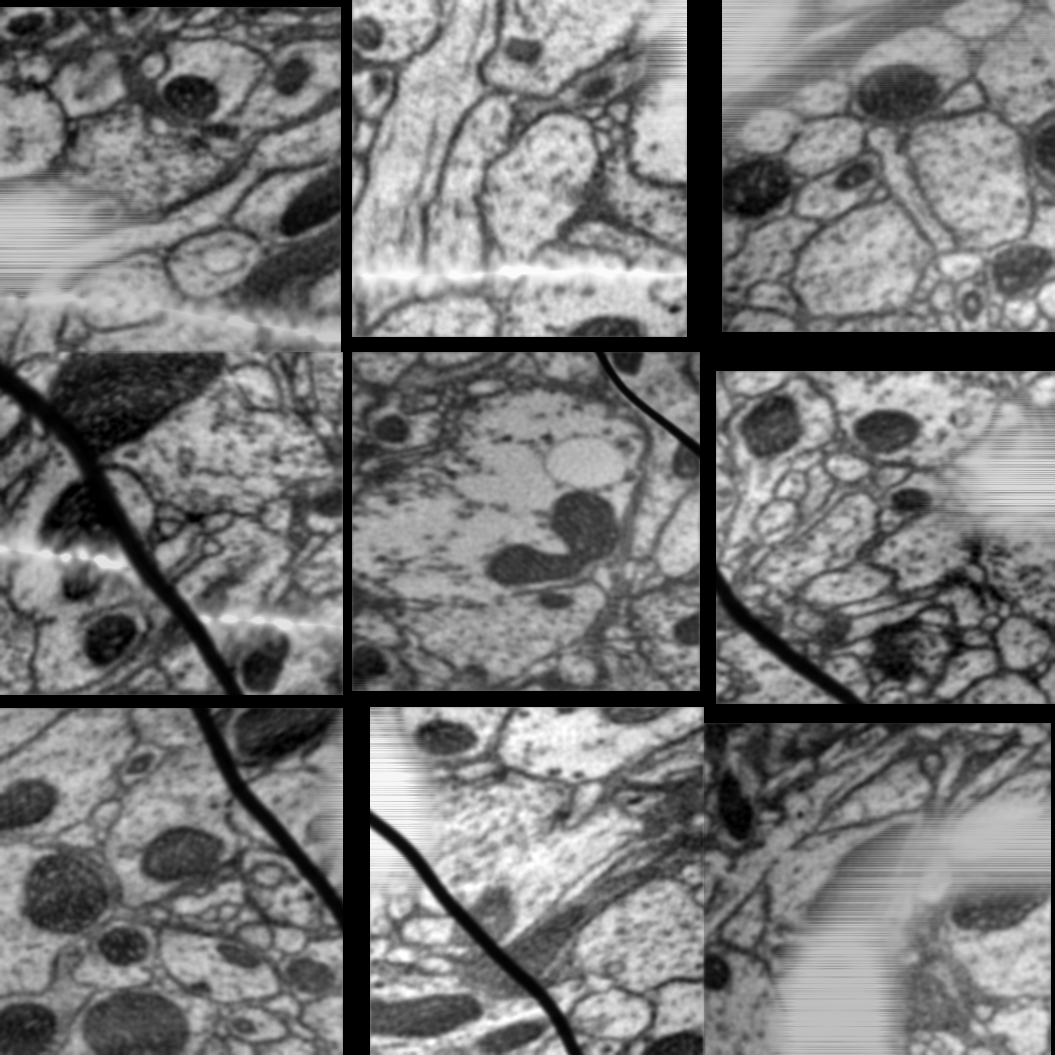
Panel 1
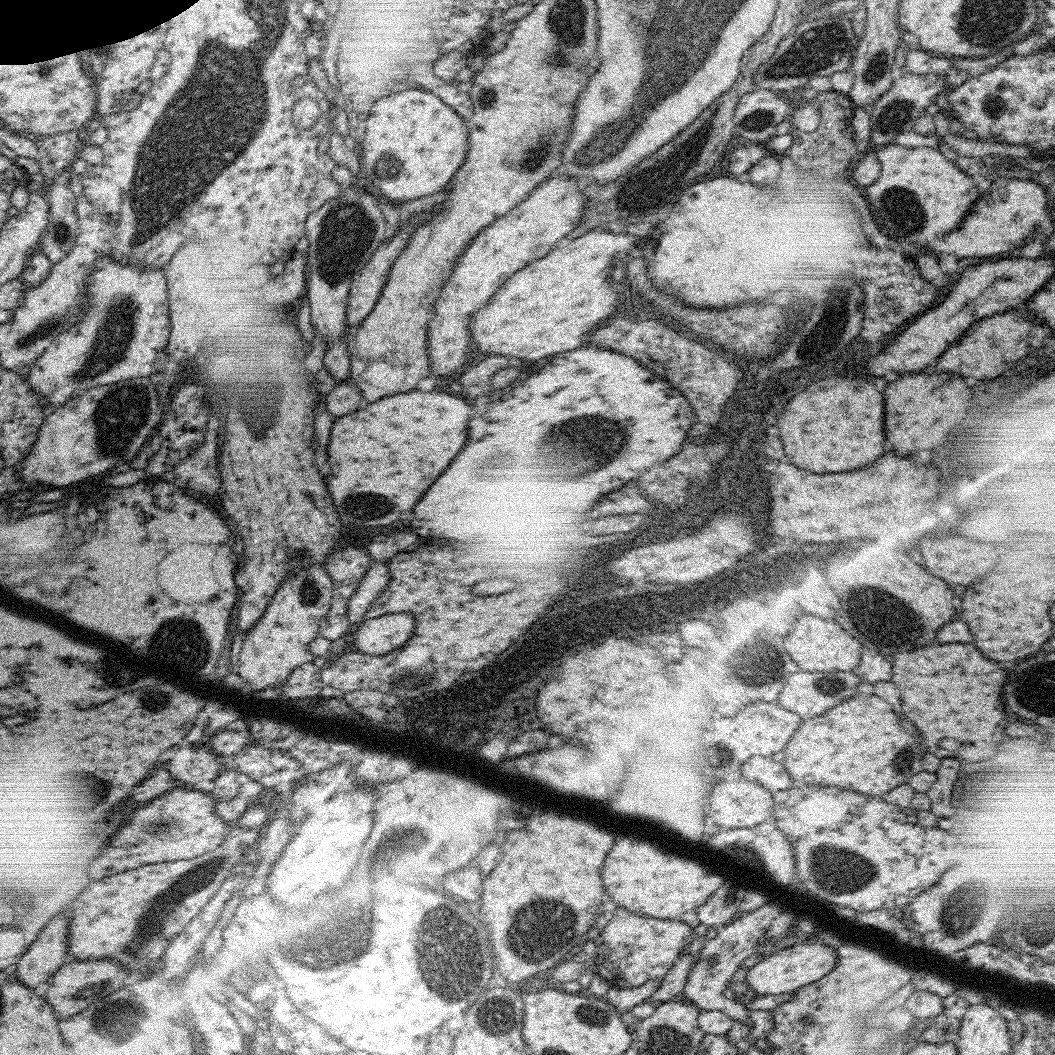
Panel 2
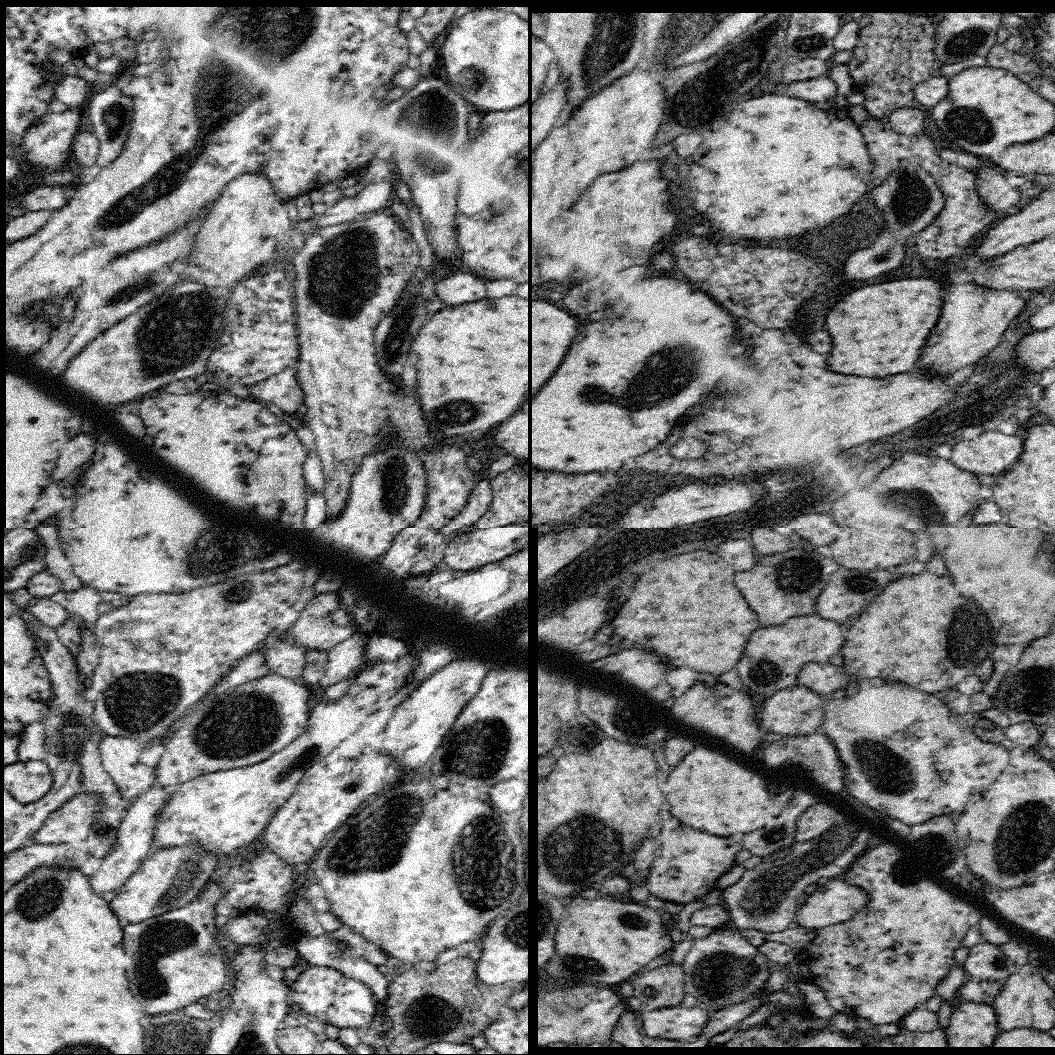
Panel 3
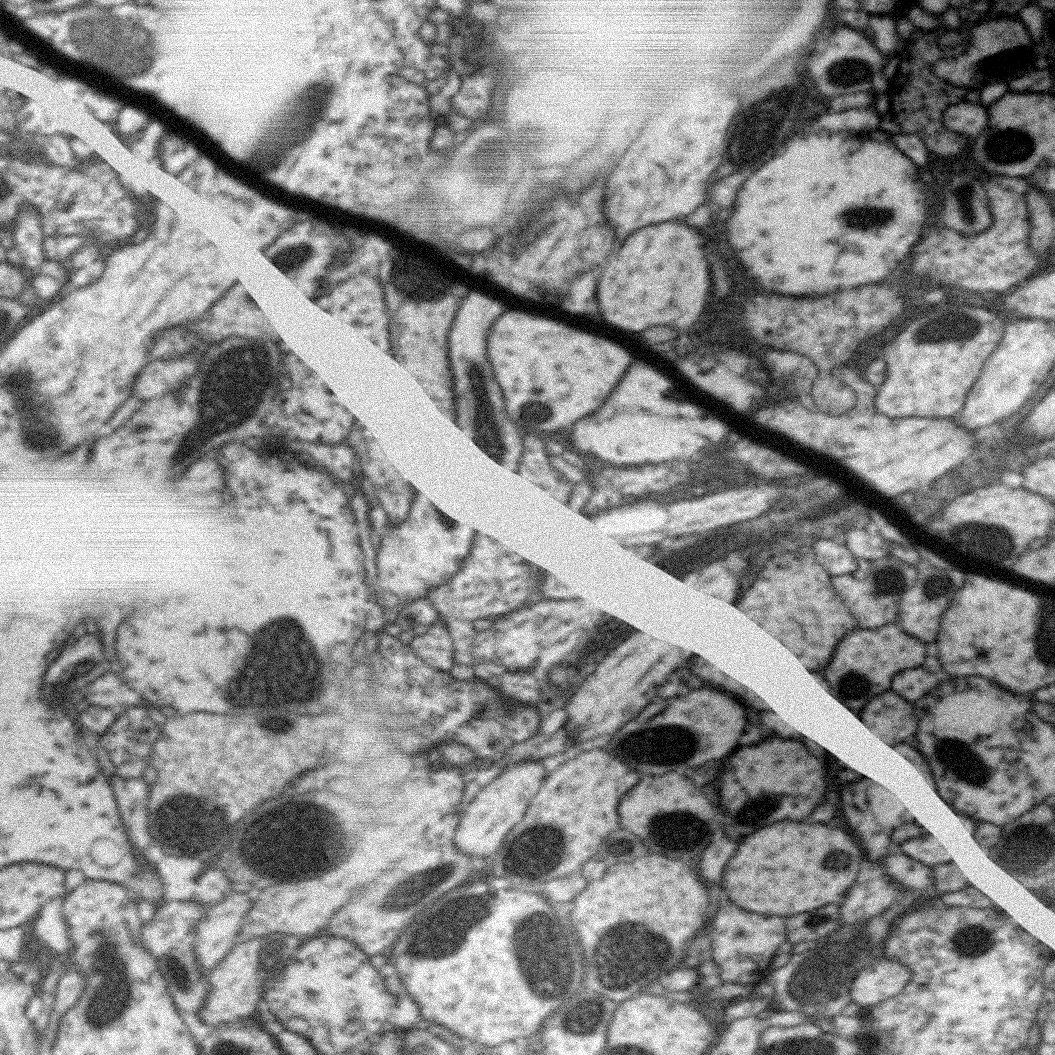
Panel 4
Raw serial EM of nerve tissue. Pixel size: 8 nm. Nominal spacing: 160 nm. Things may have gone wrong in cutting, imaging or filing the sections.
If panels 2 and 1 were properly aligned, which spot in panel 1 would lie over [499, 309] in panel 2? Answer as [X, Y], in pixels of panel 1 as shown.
[490, 195]

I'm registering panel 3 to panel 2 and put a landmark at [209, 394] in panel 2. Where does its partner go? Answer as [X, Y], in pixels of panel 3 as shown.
[283, 301]

